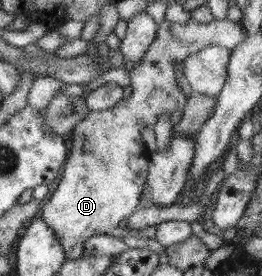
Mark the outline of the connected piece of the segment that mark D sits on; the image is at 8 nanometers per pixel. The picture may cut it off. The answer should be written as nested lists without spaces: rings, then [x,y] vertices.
[[[165,19],[159,24],[154,41],[150,47],[147,47],[146,53],[143,55],[144,59],[140,61],[138,67],[127,71],[135,98],[122,100],[116,104],[116,107],[101,112],[90,111],[88,116],[74,127],[72,132],[74,147],[70,149],[70,155],[67,155],[63,165],[64,171],[58,177],[60,181],[58,181],[50,201],[46,205],[42,205],[39,211],[39,217],[58,236],[66,260],[84,257],[83,243],[93,235],[121,238],[126,233],[124,228],[120,228],[120,221],[130,218],[139,208],[147,180],[146,174],[149,170],[148,160],[152,155],[142,143],[140,132],[142,132],[142,128],[154,127],[160,113],[180,111],[185,108],[187,103],[187,98],[176,82],[176,66],[183,64],[191,55],[212,44],[225,47],[231,53],[236,45],[242,43],[243,39],[246,39],[245,29],[239,25],[239,22],[232,20],[214,19],[205,24],[190,20],[185,24],[179,24]]]

